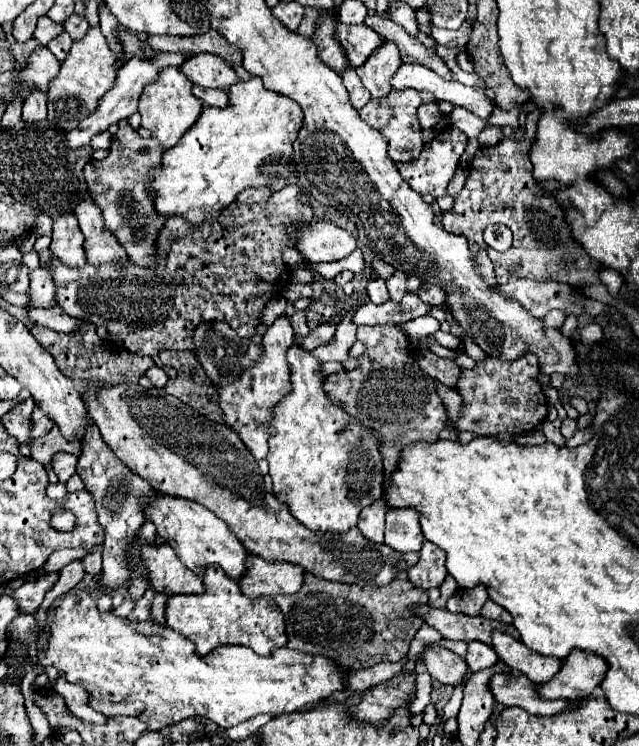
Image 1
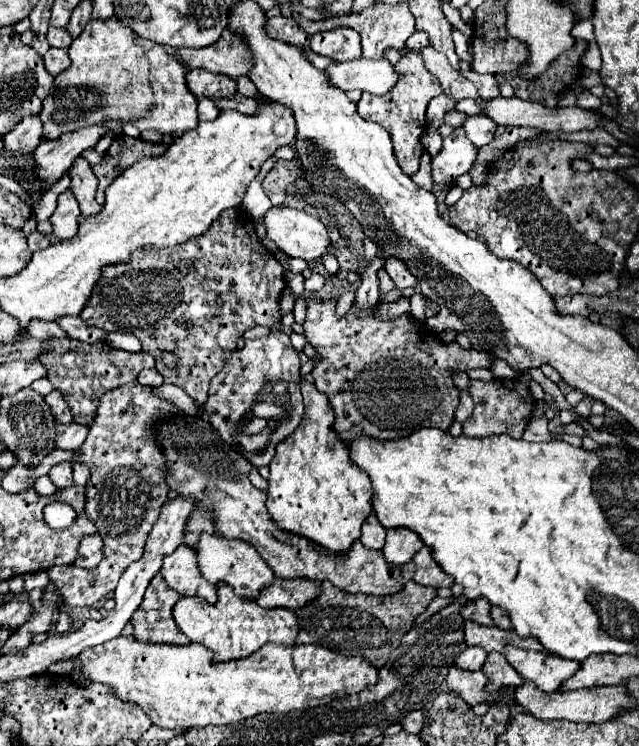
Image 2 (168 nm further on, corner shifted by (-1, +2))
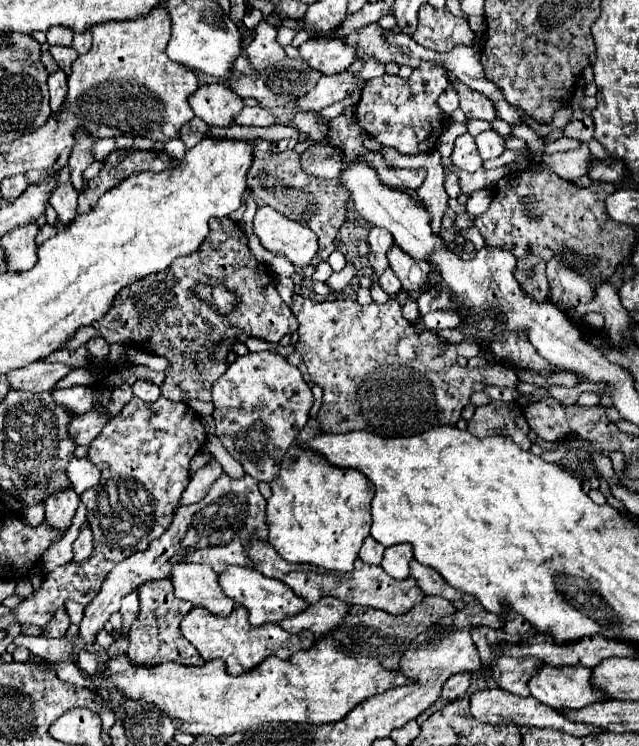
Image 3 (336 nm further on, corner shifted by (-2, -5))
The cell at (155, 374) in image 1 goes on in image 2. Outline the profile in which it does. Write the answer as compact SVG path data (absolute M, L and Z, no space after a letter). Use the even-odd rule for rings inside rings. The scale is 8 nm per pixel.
M142 369L138 375L138 383L146 387L158 387L162 385L162 375L158 373L158 369Z

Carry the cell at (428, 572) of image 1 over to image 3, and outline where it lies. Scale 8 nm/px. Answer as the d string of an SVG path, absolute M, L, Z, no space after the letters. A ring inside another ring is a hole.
M411 560L411 576L417 580L419 588L429 596L441 596L451 602L463 598L463 592L459 592L457 588L451 588L447 584L447 580L443 580L443 576L439 576L439 572L433 572L433 568L427 568L427 566L419 564L417 560Z

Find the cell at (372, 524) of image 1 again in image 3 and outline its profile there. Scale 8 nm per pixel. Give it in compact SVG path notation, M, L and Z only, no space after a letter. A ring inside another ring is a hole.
M369 536L369 538L365 538L365 542L363 542L363 546L361 546L359 558L363 558L363 562L367 562L367 564L381 564L383 552L385 552L385 548L383 548L377 540L373 540L373 538Z

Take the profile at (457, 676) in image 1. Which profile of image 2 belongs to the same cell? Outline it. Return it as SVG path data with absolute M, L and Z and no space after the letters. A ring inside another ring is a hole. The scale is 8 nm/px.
M452 665L448 669L448 675L446 675L446 685L450 691L458 693L470 707L478 705L478 703L484 703L484 701L490 701L490 703L514 703L512 699L512 691L508 693L494 693L494 695L488 695L484 691L484 685L486 685L486 677L482 671L464 671L464 669L456 669L456 665Z

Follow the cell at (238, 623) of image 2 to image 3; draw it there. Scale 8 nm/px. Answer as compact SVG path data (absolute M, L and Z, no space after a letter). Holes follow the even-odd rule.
M193 608L183 618L181 632L197 648L197 652L201 654L201 658L205 662L221 658L227 664L227 672L233 674L233 676L241 676L241 674L253 670L267 656L279 656L283 660L285 658L289 660L295 652L309 650L315 644L315 636L309 634L309 632L303 632L301 636L295 636L295 634L285 632L277 624L267 624L267 626L259 626L259 628L251 626L245 608L235 608L233 614L227 616L227 618L219 618L211 612L207 612L207 608Z

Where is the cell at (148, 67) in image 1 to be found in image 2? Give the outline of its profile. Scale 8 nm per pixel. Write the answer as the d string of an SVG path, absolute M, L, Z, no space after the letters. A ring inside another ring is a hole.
M92 125L72 133L64 133L58 139L50 139L50 141L44 139L34 151L36 177L42 183L42 187L56 183L62 177L62 173L68 167L72 167L74 159L82 151L94 147L104 133L108 133L106 125Z

